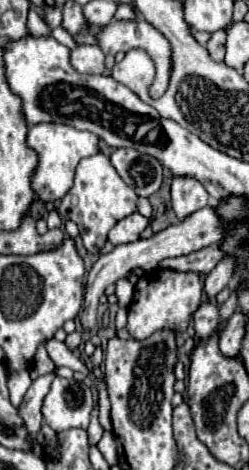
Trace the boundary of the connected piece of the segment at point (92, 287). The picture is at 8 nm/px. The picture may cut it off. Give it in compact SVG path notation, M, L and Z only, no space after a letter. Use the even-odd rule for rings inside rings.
M207 205L195 213L191 213L189 217L181 219L177 225L171 225L159 233L155 233L151 239L139 239L135 243L127 243L127 245L119 245L115 247L111 253L107 255L99 255L99 259L93 263L89 275L87 275L87 285L85 285L85 303L83 303L83 313L81 313L81 323L87 329L95 327L95 317L97 317L97 305L99 305L99 297L103 295L105 287L115 283L117 279L125 277L131 269L141 267L145 271L151 271L159 265L159 261L167 259L167 257L181 257L181 255L189 255L193 251L199 251L207 245L217 245L223 239L223 225L219 225L219 217L215 215L215 207Z

